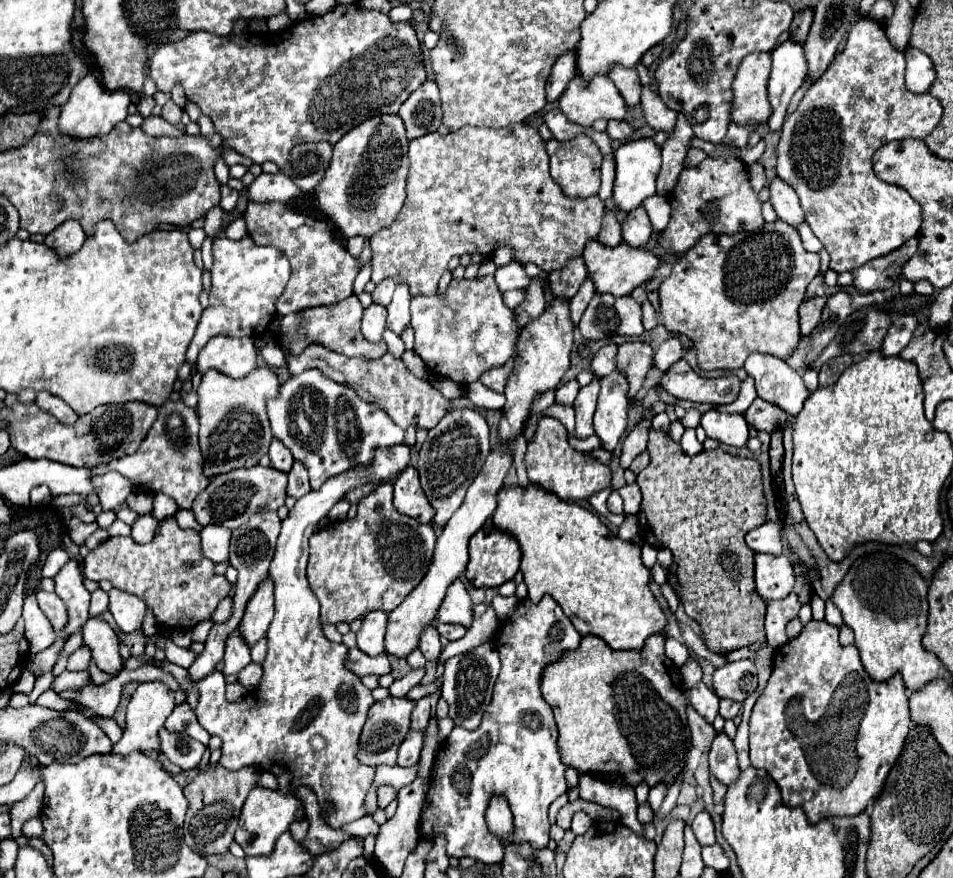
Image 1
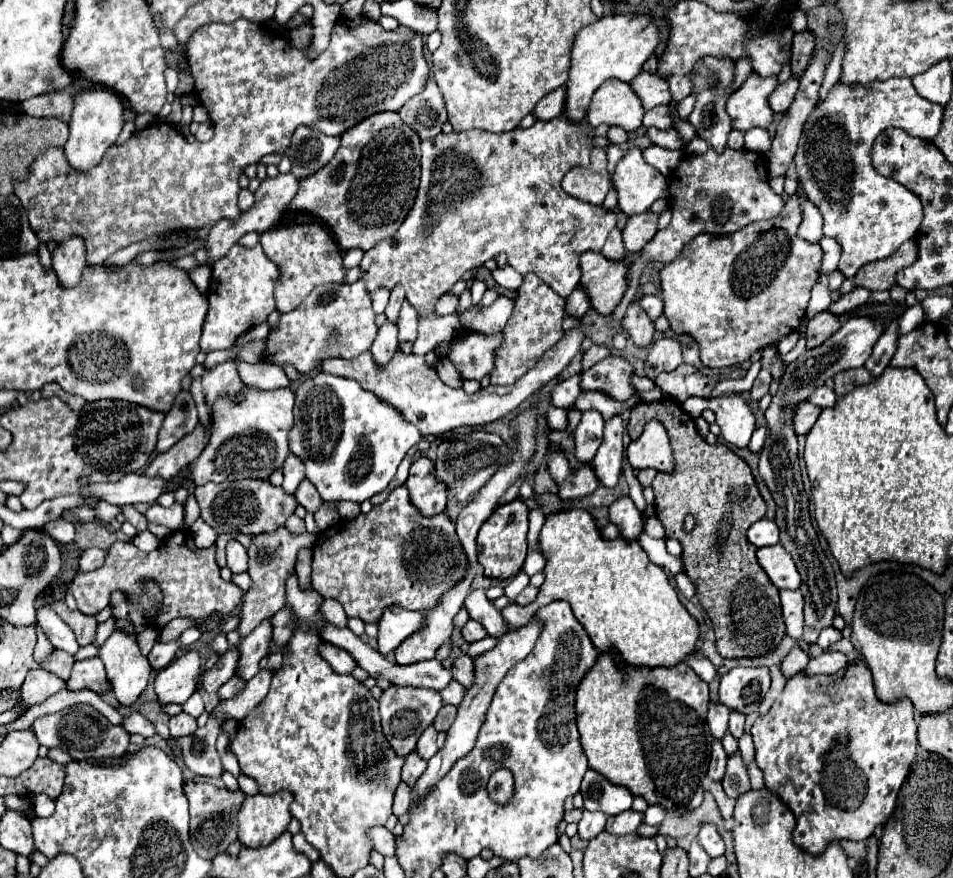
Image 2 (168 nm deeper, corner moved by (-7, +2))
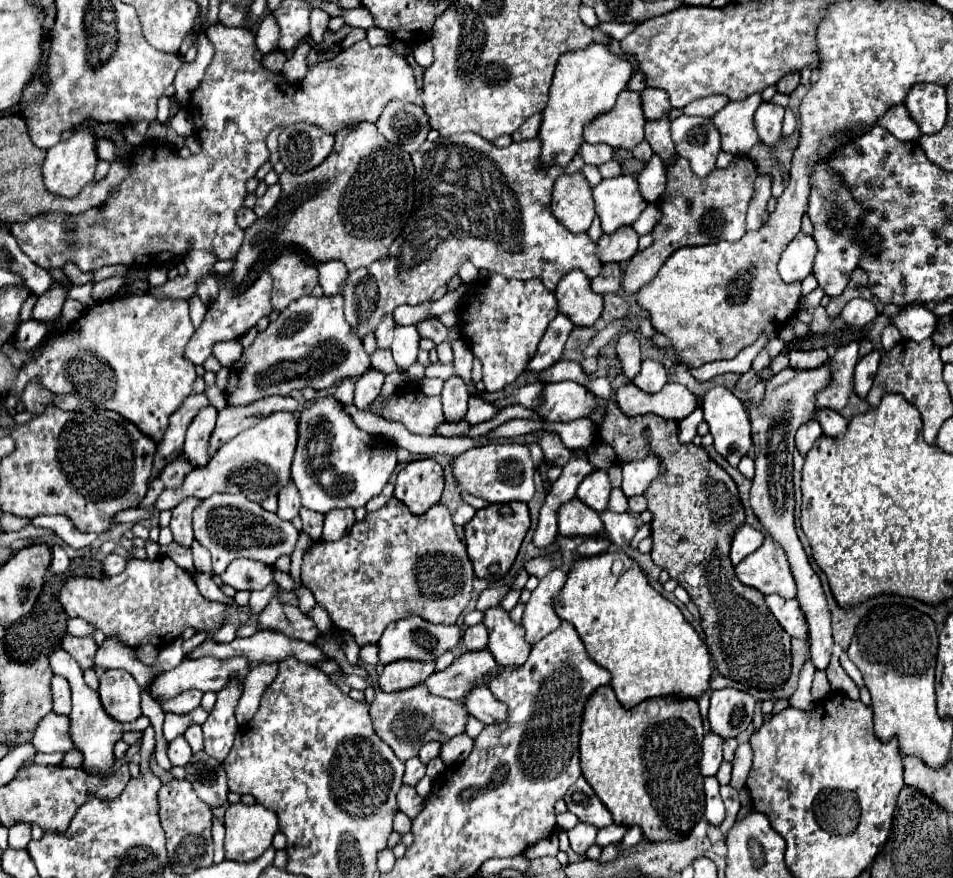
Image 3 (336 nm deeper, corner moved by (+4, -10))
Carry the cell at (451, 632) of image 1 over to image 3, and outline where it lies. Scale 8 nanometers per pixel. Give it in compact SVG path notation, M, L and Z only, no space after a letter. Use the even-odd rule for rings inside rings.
M483 624L467 628L461 636L461 644L467 650L483 650L487 646L487 630L483 628Z

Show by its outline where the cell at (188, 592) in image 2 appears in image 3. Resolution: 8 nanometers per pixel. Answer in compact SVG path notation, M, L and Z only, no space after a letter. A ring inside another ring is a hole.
M157 556L153 562L149 560L127 560L127 566L121 574L113 578L69 578L59 594L59 602L65 608L69 618L83 618L97 626L105 636L119 636L127 646L139 648L145 644L165 648L173 640L181 636L185 628L193 628L195 632L203 632L211 638L213 630L223 626L227 618L227 604L205 600L195 584L195 578L189 570L177 566L169 556Z

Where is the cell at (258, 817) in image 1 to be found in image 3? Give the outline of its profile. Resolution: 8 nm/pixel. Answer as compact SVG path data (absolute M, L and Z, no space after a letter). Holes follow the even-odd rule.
M229 804L225 812L225 858L251 862L271 846L277 832L275 812L261 804Z

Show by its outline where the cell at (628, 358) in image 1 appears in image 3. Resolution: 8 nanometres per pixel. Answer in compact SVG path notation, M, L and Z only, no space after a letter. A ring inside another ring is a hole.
M577 382L545 384L543 408L539 416L547 422L571 422L593 414L599 408L599 398Z

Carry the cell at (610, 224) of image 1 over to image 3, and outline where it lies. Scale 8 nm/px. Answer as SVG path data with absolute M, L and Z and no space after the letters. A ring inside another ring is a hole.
M603 264L601 274L591 280L591 288L597 294L617 292L621 288L621 270L619 270L619 264Z

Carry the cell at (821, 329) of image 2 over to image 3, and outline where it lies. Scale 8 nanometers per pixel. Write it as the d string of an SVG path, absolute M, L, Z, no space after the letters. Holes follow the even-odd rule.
M825 348L819 350L791 350L789 352L789 366L791 368L799 368L799 370L809 370L809 368L817 368L819 364L827 362L829 354Z

